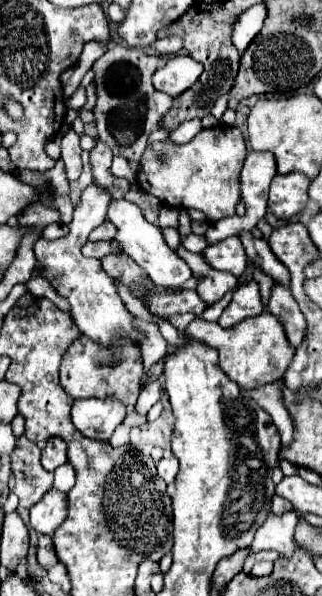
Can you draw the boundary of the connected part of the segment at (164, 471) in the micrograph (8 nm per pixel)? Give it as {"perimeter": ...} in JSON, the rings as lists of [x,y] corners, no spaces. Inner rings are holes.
{"perimeter":[[[167,453],[159,463],[157,463],[157,471],[159,471],[159,477],[163,477],[167,481],[167,485],[171,485],[177,477],[177,471],[179,471],[179,461]]]}

